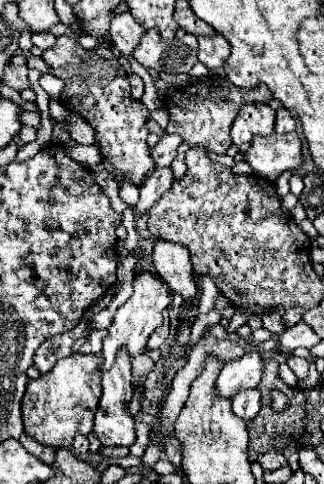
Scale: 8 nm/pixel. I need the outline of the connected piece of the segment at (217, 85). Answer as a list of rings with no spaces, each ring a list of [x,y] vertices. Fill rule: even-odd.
[[[206,78],[198,80],[188,88],[178,90],[176,94],[166,98],[166,108],[170,112],[170,122],[166,126],[166,132],[180,134],[184,138],[184,144],[180,146],[180,152],[177,152],[174,164],[170,166],[174,170],[176,180],[180,180],[186,174],[185,164],[186,151],[192,146],[202,146],[206,152],[216,152],[216,154],[226,154],[228,146],[232,144],[230,138],[230,126],[238,114],[238,110],[244,104],[252,102],[270,102],[272,94],[268,88],[256,88],[256,90],[242,90],[232,86],[226,78]]]

